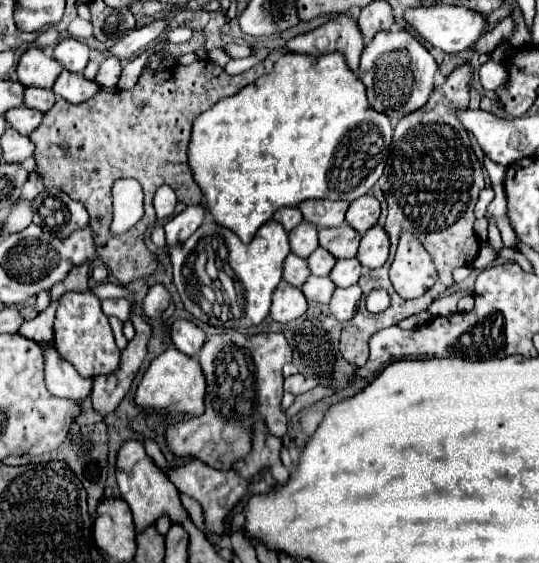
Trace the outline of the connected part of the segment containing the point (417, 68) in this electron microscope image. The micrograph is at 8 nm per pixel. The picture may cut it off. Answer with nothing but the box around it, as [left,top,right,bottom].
[359,32,437,122]

